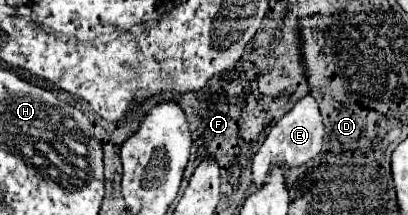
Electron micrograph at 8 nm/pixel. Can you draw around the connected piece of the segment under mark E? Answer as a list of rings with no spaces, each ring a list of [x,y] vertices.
[[[306,95],[272,127],[272,131],[264,139],[262,147],[254,155],[254,159],[252,159],[252,183],[256,187],[262,187],[274,165],[284,165],[288,169],[304,165],[306,161],[310,161],[314,155],[320,153],[322,137],[324,137],[324,123],[322,123],[322,115],[318,111],[318,103],[314,101],[312,95]]]

